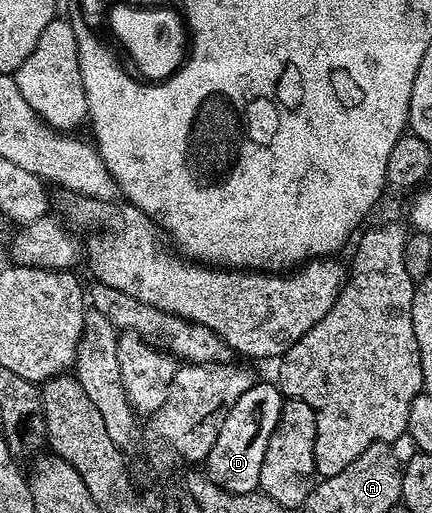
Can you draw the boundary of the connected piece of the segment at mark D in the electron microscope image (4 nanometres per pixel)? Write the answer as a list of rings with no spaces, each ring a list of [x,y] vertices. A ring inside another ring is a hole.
[[[255,383],[249,391],[245,391],[245,395],[241,395],[241,399],[237,399],[237,403],[233,403],[225,423],[221,423],[217,443],[213,443],[213,451],[209,451],[205,462],[205,472],[213,483],[231,493],[254,493],[259,489],[265,447],[269,447],[269,435],[273,435],[273,427],[277,427],[284,400],[278,384]]]

